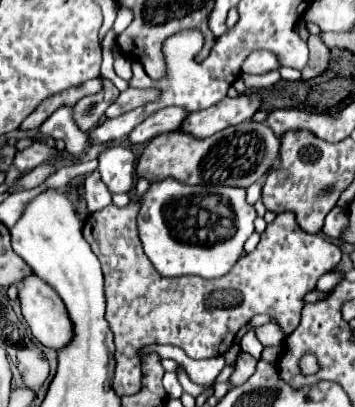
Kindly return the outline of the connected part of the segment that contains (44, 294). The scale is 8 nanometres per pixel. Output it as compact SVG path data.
M36 273L24 277L20 281L20 291L18 291L18 301L20 301L20 307L22 307L22 315L32 331L32 335L46 347L52 347L52 349L60 349L64 345L70 343L72 339L72 321L68 319L68 313L66 313L66 307L62 303L62 299L58 297L58 293L46 283L42 281Z

